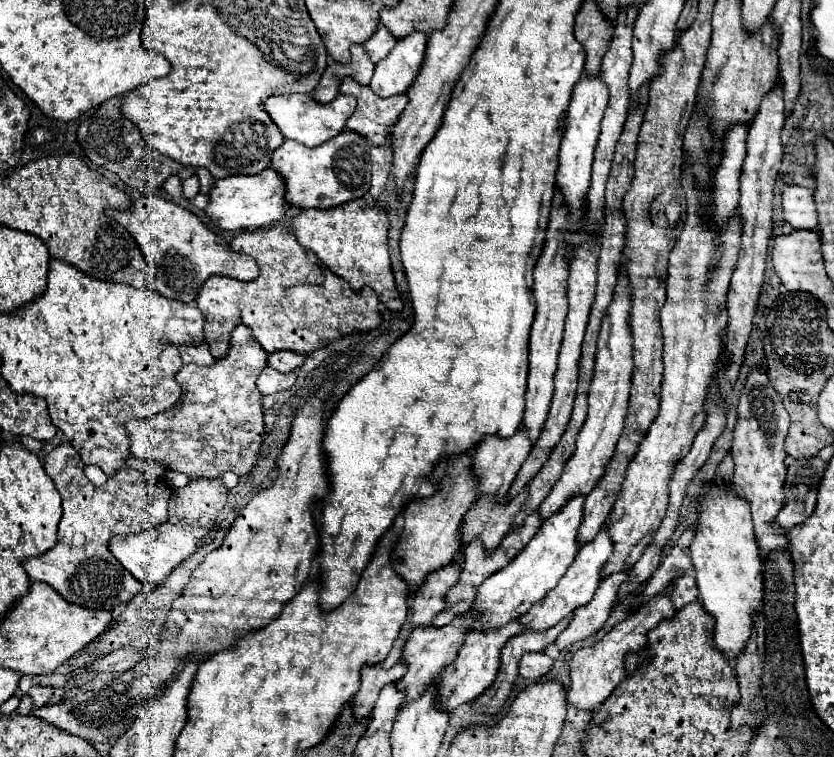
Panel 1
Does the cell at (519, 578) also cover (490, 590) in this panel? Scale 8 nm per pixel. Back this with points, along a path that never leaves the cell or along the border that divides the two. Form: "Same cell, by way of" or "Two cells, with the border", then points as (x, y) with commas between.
Same cell, by way of (504, 582)

